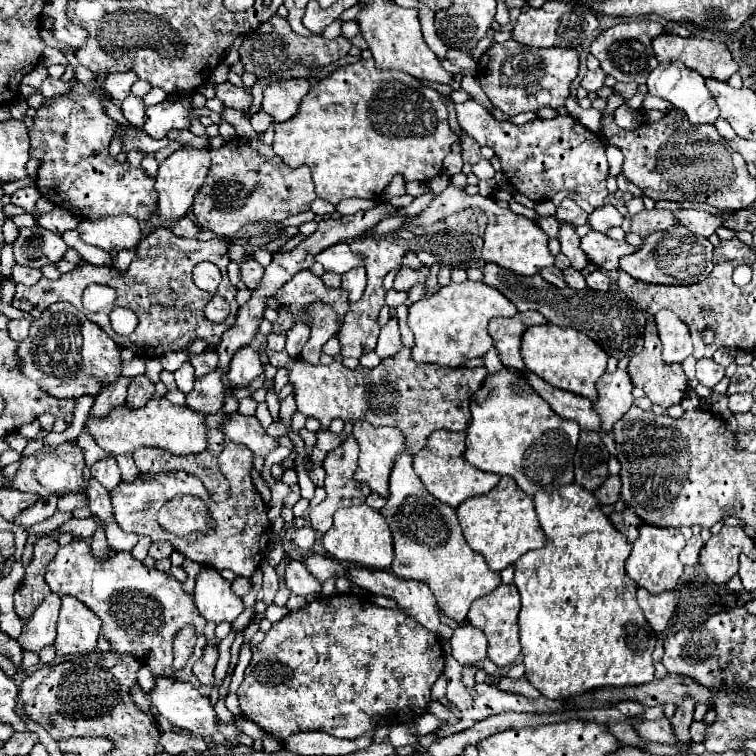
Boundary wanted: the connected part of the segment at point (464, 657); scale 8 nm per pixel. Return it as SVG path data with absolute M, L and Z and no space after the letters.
M460 624L450 638L450 646L452 646L452 656L458 660L458 664L466 666L486 658L488 644L482 630L470 624Z

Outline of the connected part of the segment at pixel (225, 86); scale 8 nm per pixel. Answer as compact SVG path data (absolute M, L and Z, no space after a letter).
M222 82L222 84L216 84L216 96L220 98L220 102L228 108L234 108L234 110L248 110L252 106L252 94L242 88L242 86L234 86L230 82Z

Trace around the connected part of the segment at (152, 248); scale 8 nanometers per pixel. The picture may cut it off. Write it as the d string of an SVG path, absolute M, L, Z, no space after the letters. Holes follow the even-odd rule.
M156 228L138 244L138 254L142 254L142 258L136 256L124 276L120 276L118 270L112 266L92 266L88 262L82 262L78 270L62 274L60 280L42 278L33 286L16 285L11 305L22 312L30 312L34 318L38 318L50 304L60 302L60 300L68 300L74 306L82 306L82 294L86 286L104 284L104 286L114 288L118 294L118 304L134 308L140 320L138 328L130 336L118 336L116 332L112 332L112 338L120 348L130 348L134 354L142 358L158 358L158 356L164 356L166 352L186 350L196 338L202 338L210 346L216 346L222 334L230 326L234 326L234 320L238 314L238 304L234 302L236 288L230 284L228 274L226 274L226 266L230 262L228 246L230 244L222 238L212 238L206 242L196 240L196 238L186 240L186 238L178 238L170 228ZM204 260L220 268L222 282L218 286L218 294L224 296L232 306L230 316L222 324L214 324L204 316L204 306L210 302L212 294L200 290L192 282L192 268Z

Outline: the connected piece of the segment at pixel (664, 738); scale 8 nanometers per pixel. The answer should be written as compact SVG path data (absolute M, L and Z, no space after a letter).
M662 718L662 720L656 720L656 722L640 722L640 724L634 726L636 734L640 734L642 740L648 740L648 742L664 742L664 744L676 746L670 728L672 726L670 726L668 718Z

